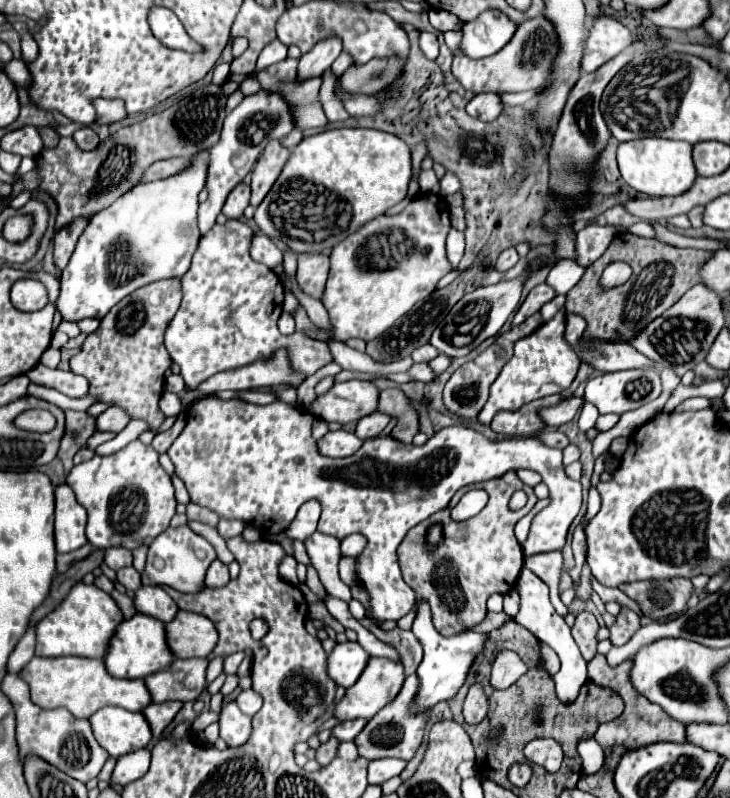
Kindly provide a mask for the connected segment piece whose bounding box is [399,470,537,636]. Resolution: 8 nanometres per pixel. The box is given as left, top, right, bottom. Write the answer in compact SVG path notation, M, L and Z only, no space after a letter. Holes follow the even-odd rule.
M513 470L499 478L479 482L477 488L485 488L489 492L489 502L477 516L455 522L449 514L455 502L459 502L459 498L471 490L471 486L467 486L451 498L445 510L435 512L433 516L411 528L399 546L399 566L403 572L403 580L415 590L417 604L423 600L431 606L433 626L441 636L455 636L469 628L475 628L487 616L487 598L493 592L513 590L523 566L521 544L517 542L513 528L535 506L537 496L533 488L523 484ZM515 490L525 490L529 496L527 506L517 512L509 510L509 498ZM433 522L441 522L445 534L443 542L437 548L427 550L427 546L423 544L423 536L427 526Z

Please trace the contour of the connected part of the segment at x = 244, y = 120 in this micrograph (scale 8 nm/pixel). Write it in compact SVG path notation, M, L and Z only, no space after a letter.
M265 90L257 92L255 96L245 96L243 102L225 118L221 140L211 148L211 162L209 162L209 176L207 176L207 190L209 198L199 206L199 230L205 234L215 224L217 214L223 208L227 194L243 182L243 178L251 172L255 160L263 152L265 144L273 138L283 138L291 132L293 122L289 108L275 98L275 94L267 94Z

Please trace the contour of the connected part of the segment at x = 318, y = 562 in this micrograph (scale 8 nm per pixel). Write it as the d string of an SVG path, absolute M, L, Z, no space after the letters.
M315 532L311 538L305 540L305 546L307 546L307 554L311 558L311 564L319 572L319 580L325 586L325 590L335 598L349 602L351 590L347 584L341 582L339 568L337 568L339 560L341 560L341 540Z

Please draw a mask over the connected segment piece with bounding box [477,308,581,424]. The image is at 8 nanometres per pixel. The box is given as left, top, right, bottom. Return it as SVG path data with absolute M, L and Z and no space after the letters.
M565 308L553 320L545 322L533 334L529 334L527 338L521 338L515 344L513 358L503 366L501 374L493 382L491 398L487 400L487 406L481 410L481 414L477 418L481 424L491 424L495 414L501 410L513 412L533 400L539 400L539 398L545 398L551 394L559 394L565 388L569 388L569 384L573 382L573 378L577 374L581 360L567 346L567 342L563 342L563 330L565 330L563 312L565 312Z

